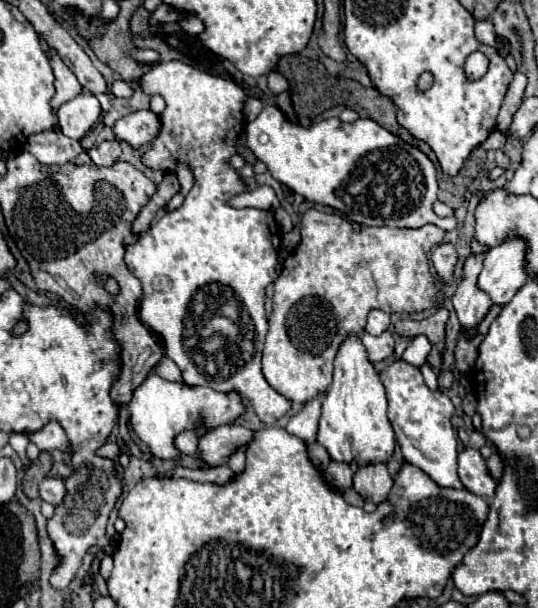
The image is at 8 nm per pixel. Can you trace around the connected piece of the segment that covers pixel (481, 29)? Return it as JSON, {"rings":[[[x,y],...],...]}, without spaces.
{"rings":[[[489,19],[479,21],[475,25],[475,35],[483,45],[491,45],[491,47],[495,45],[495,31],[493,31],[493,23]]]}

